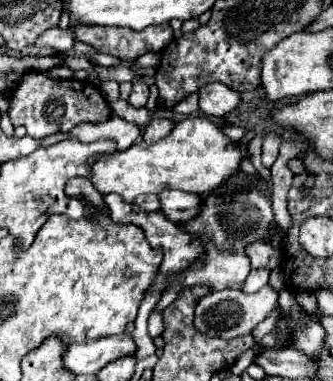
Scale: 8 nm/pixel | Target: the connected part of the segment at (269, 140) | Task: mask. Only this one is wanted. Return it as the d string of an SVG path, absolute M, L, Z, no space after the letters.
M268 133L264 137L264 145L262 145L262 163L264 163L264 167L270 169L270 165L276 161L278 147L280 147L280 139L274 133Z

